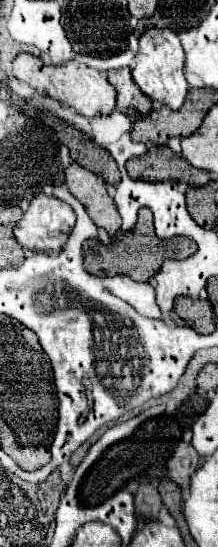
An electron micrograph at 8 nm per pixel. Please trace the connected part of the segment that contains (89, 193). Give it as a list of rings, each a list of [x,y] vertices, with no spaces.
[[[70,164],[66,168],[66,186],[82,202],[94,224],[104,228],[110,240],[116,240],[120,230],[120,214],[114,200],[108,196],[104,180],[78,164]]]

